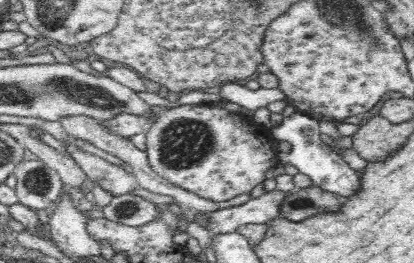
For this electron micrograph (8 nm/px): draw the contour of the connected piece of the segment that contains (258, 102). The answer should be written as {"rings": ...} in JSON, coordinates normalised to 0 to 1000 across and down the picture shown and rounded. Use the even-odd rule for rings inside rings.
{"rings":[[[548,312],[531,335],[536,380],[568,392],[604,422],[628,418],[667,380],[686,380],[686,365],[669,335],[633,335],[604,342],[563,312]]]}

